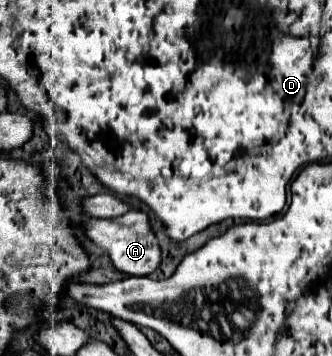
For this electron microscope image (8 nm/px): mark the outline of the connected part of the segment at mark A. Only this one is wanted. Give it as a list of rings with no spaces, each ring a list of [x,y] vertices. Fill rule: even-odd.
[[[130,211],[116,219],[90,219],[86,223],[86,235],[100,245],[110,255],[114,267],[126,275],[150,275],[160,267],[162,249],[152,233],[150,217],[142,211]]]

